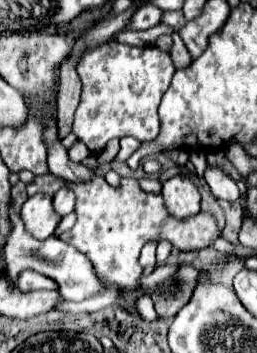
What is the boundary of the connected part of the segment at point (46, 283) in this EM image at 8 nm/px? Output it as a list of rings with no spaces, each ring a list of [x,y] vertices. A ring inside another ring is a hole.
[[[24,271],[17,279],[17,286],[21,291],[31,289],[57,289],[57,283],[53,279],[47,279],[45,275],[39,275],[37,271]]]

